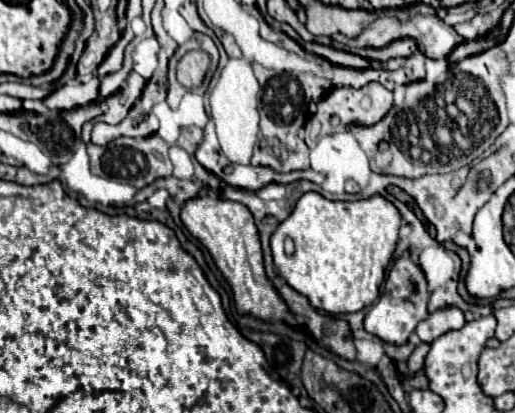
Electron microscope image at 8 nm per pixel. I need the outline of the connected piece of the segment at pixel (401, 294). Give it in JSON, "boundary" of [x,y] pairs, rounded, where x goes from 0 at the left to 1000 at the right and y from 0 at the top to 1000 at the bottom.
{"boundary":[[[783,615],[779,625],[771,625],[763,634],[763,644],[759,644],[751,673],[748,673],[748,692],[744,692],[736,726],[713,755],[709,799],[736,814],[744,828],[755,828],[755,833],[767,833],[767,838],[786,833],[794,809],[806,799],[806,789],[817,775],[825,775],[829,731],[833,731],[833,702],[829,702],[825,663],[794,615]]]}

